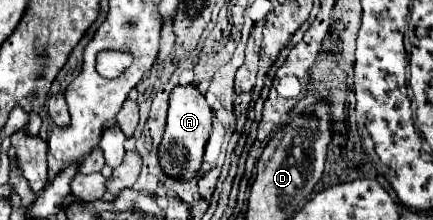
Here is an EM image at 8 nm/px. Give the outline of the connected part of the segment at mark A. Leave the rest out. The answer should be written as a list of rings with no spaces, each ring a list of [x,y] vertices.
[[[177,85],[169,97],[169,115],[163,141],[159,145],[159,161],[167,175],[177,179],[193,179],[203,163],[203,149],[211,133],[213,111],[195,85]]]

